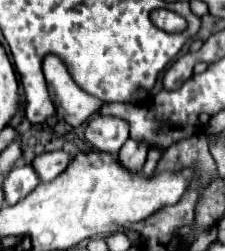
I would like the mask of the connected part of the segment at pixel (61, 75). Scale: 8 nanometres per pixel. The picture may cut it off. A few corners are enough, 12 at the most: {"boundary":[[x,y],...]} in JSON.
{"boundary":[[48,55],[44,75],[56,117],[72,127],[102,109],[66,65]]}

